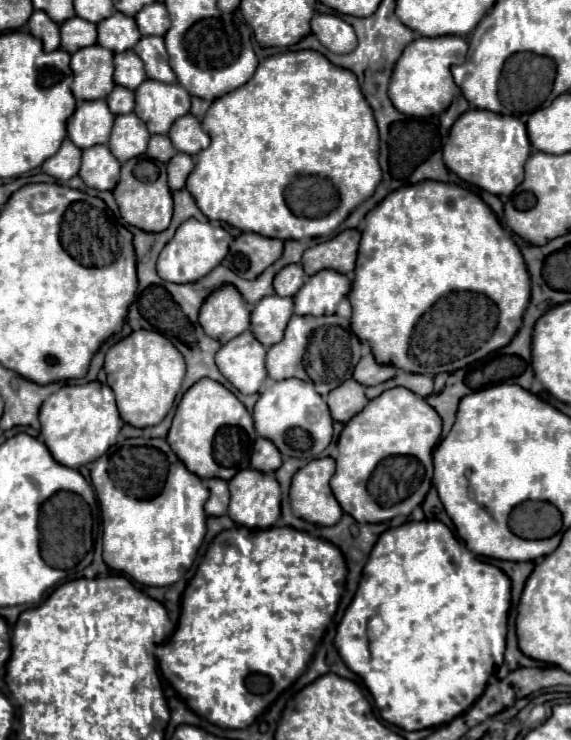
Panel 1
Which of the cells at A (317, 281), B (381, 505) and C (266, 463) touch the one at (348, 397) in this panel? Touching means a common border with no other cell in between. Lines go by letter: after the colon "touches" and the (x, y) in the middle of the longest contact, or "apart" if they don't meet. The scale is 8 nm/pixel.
A: apart
B: touches (358, 413)
C: apart

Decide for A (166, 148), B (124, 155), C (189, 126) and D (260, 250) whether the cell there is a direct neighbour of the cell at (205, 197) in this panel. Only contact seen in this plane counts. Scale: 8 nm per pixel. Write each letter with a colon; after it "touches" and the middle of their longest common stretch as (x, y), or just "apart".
A: apart
B: apart
C: touches (207, 135)
D: touches (262, 235)

